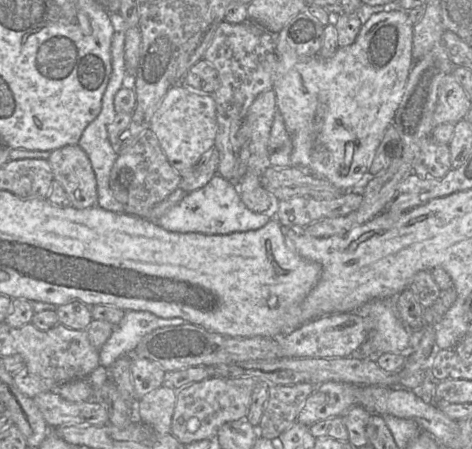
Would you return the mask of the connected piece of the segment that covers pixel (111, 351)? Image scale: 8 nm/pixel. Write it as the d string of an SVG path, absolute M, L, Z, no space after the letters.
M126 311L121 322L114 327L112 334L99 350L100 365L87 377L94 389L93 400L103 401L103 388L108 381L108 371L111 365L122 356L133 355L133 352L144 336L157 328L178 326L186 323L183 318L161 318L149 311Z

